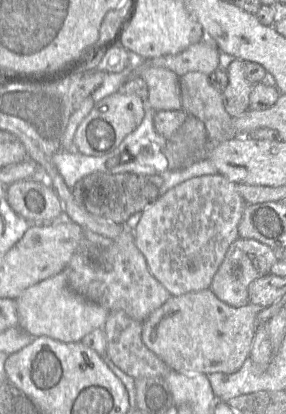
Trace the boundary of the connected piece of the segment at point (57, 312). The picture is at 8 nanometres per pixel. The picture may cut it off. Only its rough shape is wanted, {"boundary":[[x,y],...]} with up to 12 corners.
{"boundary":[[67,267],[16,299],[19,327],[79,342],[108,311],[74,292]]}

